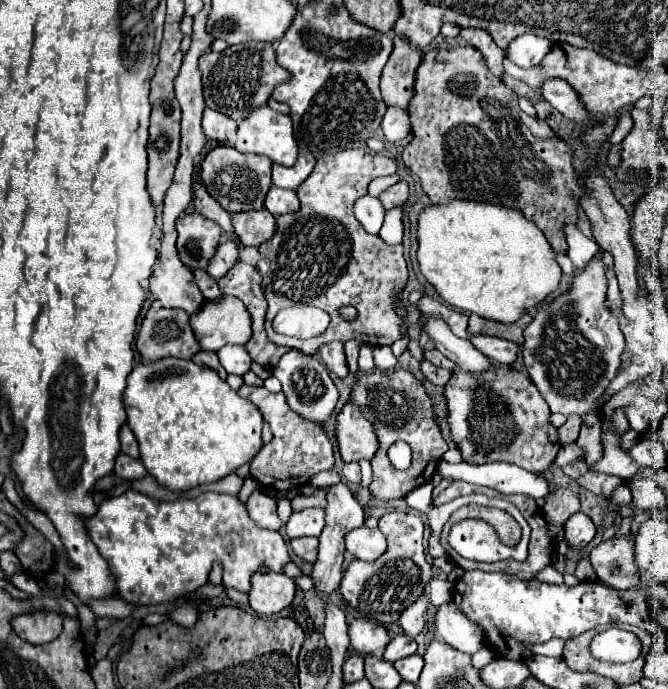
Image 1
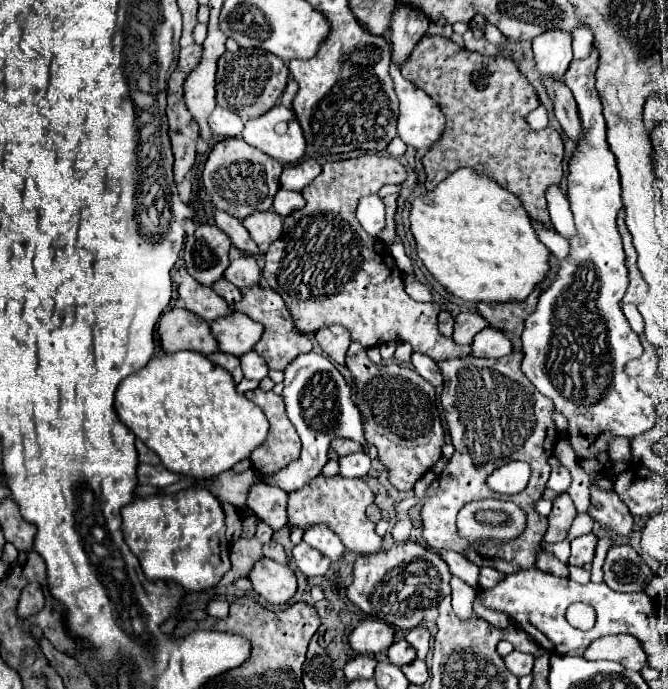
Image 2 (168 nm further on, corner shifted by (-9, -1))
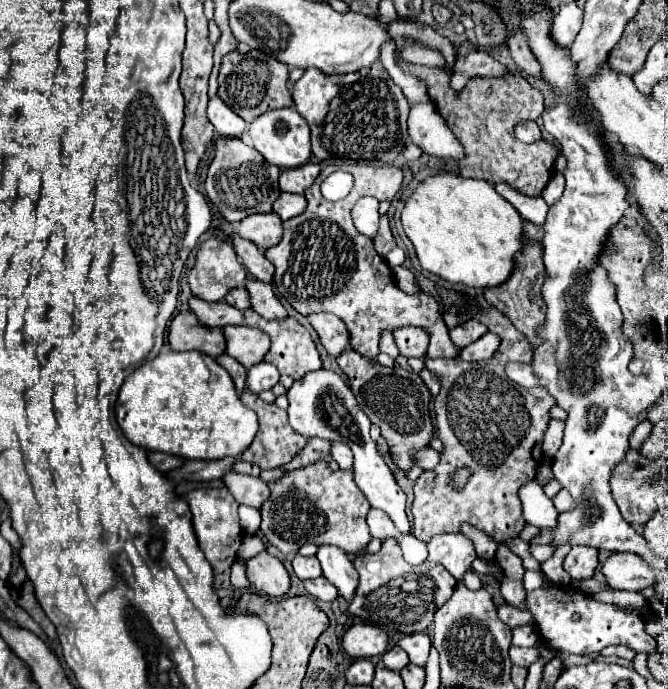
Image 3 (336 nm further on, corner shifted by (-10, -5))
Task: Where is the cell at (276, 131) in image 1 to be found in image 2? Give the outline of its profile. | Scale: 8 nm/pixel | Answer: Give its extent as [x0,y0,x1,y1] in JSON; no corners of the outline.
[241,104,305,164]

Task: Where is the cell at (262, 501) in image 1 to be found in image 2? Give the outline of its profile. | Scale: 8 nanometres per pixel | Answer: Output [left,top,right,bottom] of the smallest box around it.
[247,482,289,530]

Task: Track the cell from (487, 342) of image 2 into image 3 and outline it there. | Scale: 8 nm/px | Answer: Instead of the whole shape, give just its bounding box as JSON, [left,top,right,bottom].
[458,332,500,362]

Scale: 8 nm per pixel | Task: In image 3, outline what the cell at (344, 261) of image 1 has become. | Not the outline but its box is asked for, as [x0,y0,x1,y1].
[266,164,458,358]

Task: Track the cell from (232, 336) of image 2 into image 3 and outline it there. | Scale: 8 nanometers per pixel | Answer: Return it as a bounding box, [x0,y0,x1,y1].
[226,326,270,368]

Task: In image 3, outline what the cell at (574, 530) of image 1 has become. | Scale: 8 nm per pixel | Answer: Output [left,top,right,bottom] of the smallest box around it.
[564,546,598,582]

